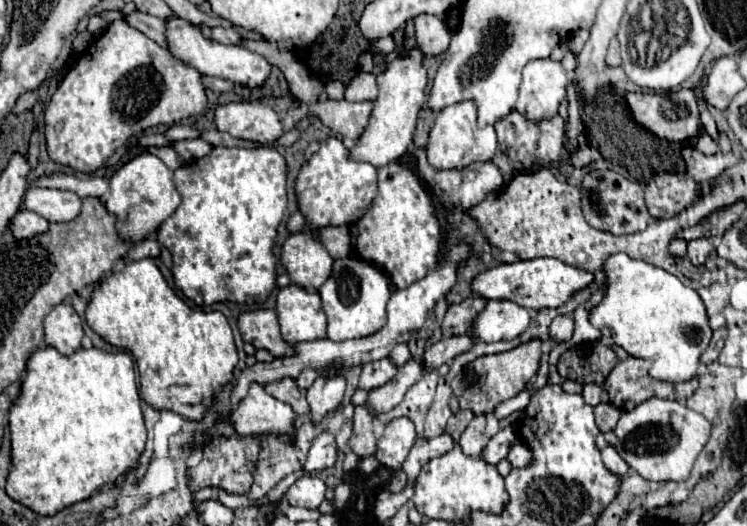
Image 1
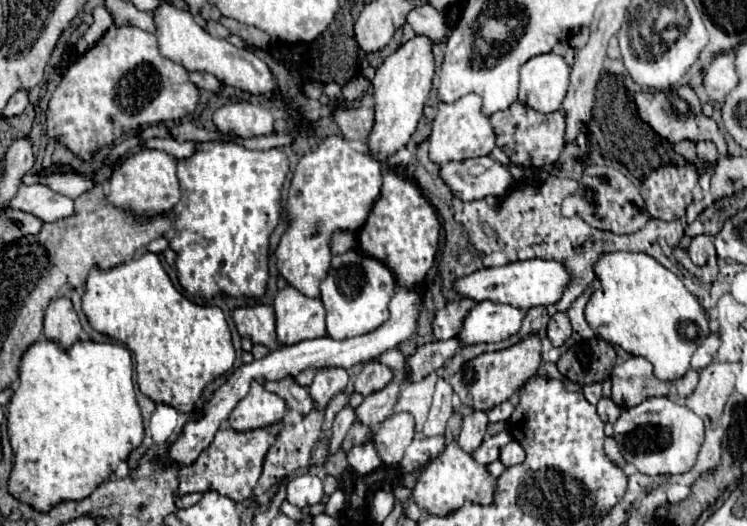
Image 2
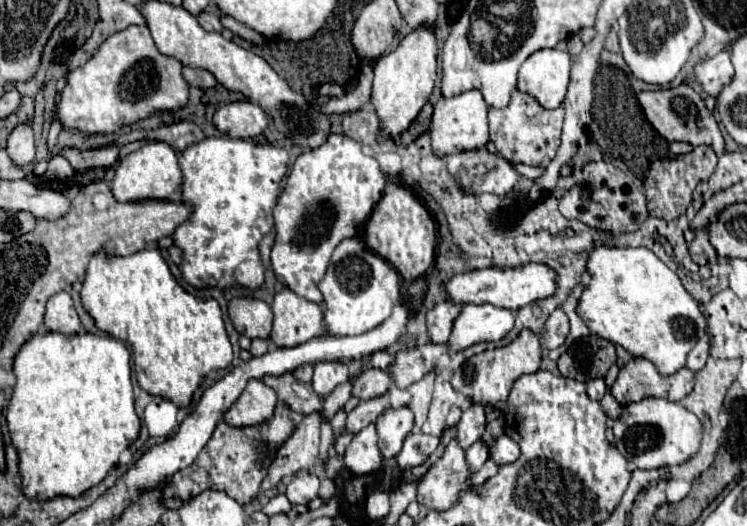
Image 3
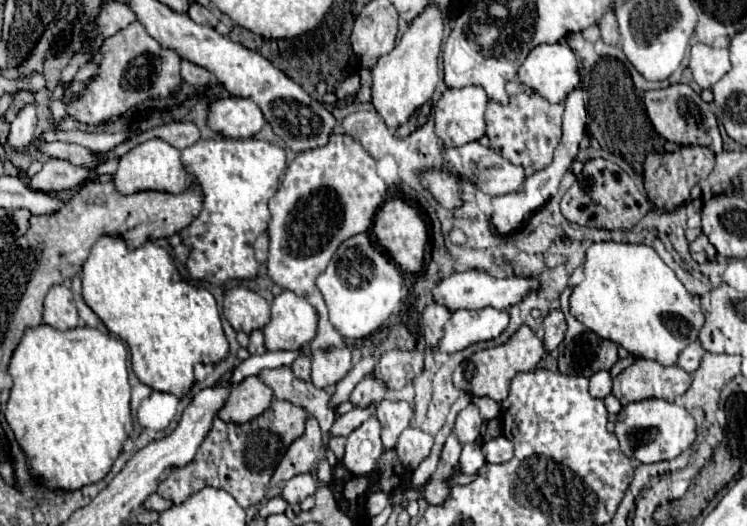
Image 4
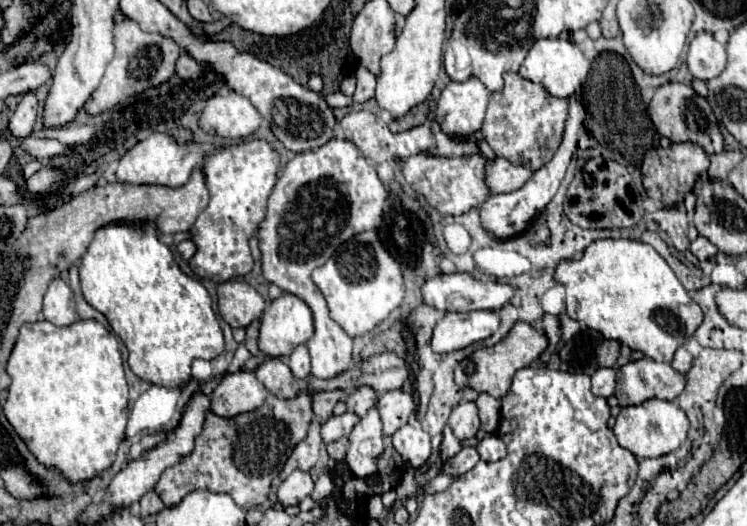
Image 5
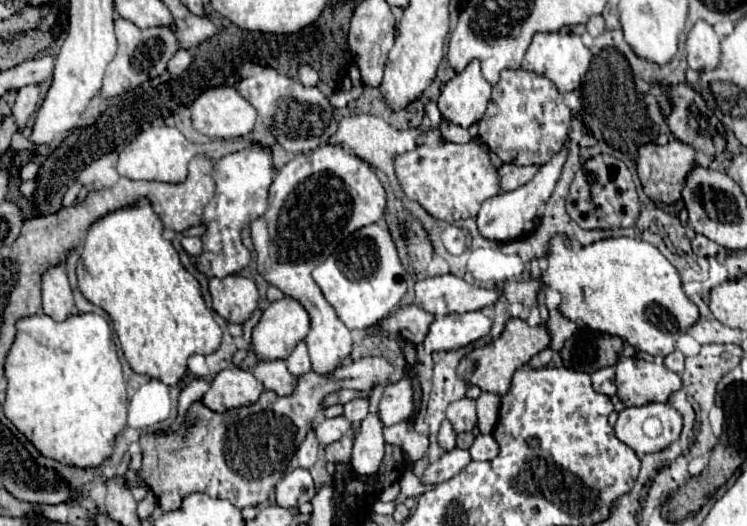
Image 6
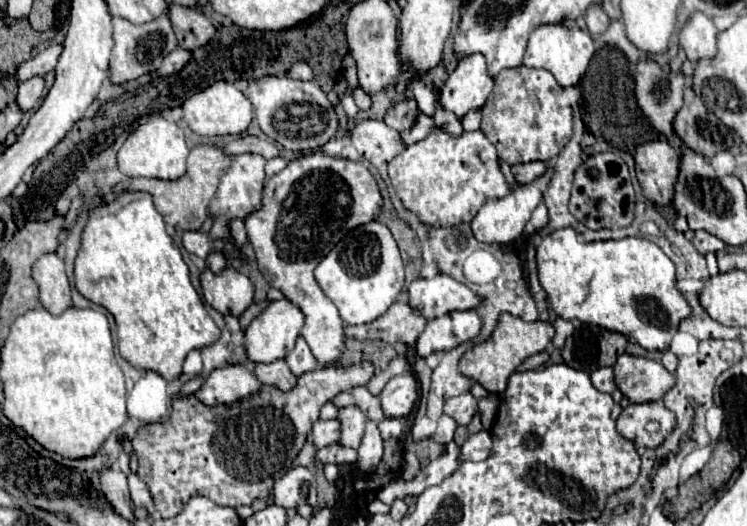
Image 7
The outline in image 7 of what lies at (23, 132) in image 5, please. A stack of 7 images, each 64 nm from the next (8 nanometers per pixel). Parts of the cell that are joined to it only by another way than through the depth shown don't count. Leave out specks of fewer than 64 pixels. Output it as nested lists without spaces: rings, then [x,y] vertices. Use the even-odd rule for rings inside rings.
[[[30,78],[28,82],[22,82],[16,98],[18,108],[22,112],[28,112],[30,108],[34,108],[34,104],[42,98],[42,92],[44,92],[44,78]]]

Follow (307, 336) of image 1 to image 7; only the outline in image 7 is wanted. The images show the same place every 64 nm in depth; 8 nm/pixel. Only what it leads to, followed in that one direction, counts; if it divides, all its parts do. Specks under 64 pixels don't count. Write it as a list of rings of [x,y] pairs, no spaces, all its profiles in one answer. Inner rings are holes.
[[[286,298],[270,302],[268,308],[252,320],[252,324],[248,326],[248,330],[244,334],[248,358],[254,362],[274,362],[274,360],[286,358],[286,352],[290,352],[294,348],[294,342],[300,336],[302,328],[304,328],[304,314],[296,304],[292,304]]]

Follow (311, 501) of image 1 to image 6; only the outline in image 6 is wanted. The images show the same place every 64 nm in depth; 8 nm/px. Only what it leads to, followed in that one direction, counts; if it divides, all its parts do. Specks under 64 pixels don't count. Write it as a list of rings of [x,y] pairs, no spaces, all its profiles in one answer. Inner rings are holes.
[[[296,468],[276,484],[276,504],[284,508],[300,506],[304,502],[310,502],[314,492],[316,488],[310,472],[304,468]]]

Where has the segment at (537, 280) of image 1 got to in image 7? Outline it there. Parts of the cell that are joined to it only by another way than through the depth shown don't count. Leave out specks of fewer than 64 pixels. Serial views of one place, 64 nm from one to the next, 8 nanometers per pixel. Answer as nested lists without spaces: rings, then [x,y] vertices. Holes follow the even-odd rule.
[[[438,274],[436,278],[416,278],[410,284],[410,306],[420,310],[428,320],[454,310],[474,310],[482,300],[484,298],[474,294],[466,284],[446,274]]]

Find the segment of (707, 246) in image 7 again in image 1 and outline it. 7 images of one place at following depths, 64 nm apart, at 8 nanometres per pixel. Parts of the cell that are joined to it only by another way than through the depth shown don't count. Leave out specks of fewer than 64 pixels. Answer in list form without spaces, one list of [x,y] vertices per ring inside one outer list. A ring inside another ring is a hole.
[[[698,238],[698,240],[688,242],[688,254],[686,256],[694,266],[702,266],[708,260],[712,250],[714,250],[714,244],[710,238]]]

